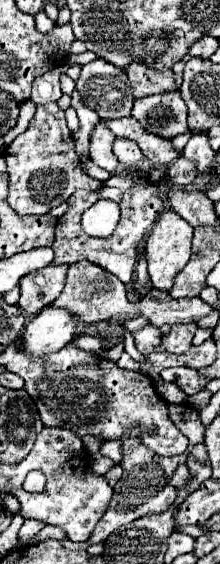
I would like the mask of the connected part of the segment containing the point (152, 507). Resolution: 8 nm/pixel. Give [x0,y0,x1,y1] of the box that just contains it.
[86,432,188,544]

